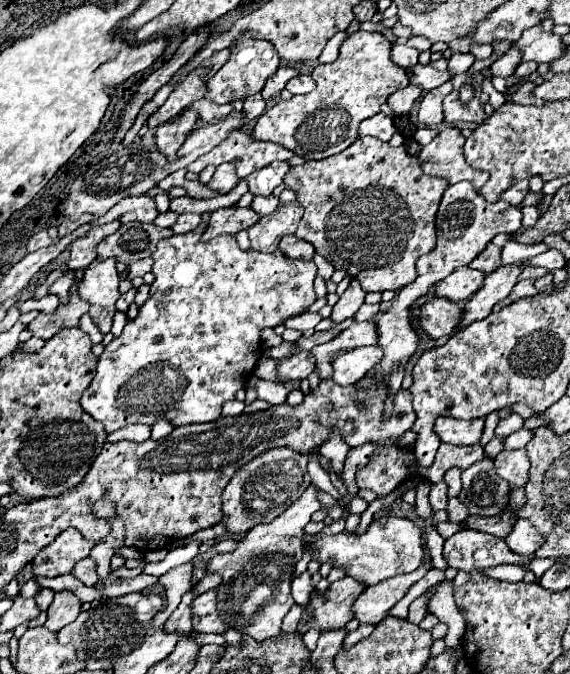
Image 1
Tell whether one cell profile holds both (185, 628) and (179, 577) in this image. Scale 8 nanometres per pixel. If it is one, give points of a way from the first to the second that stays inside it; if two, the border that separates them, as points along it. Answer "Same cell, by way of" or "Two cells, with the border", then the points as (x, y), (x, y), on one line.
Two cells, with the border (162, 628), (165, 621), (171, 616), (171, 613), (179, 606), (183, 595), (190, 592)

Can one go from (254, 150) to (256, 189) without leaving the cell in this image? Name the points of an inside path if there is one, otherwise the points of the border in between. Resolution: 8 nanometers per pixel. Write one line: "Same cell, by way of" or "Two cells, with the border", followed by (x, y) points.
Two cells, with the border (245, 179), (249, 175), (251, 175), (251, 173), (254, 173), (259, 169), (265, 168), (266, 166), (269, 166), (273, 161), (288, 161)

